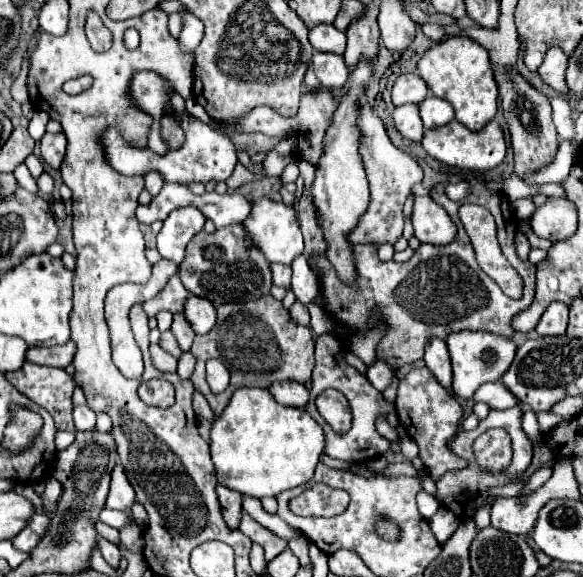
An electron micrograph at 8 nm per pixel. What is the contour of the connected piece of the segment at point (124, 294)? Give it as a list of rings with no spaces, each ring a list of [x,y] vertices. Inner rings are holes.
[[[162,258],[160,262],[156,262],[152,266],[152,278],[148,280],[148,284],[118,284],[114,286],[108,296],[106,296],[106,324],[108,324],[108,332],[110,332],[110,344],[112,344],[112,362],[116,364],[116,368],[126,376],[126,378],[140,378],[144,372],[143,356],[137,343],[134,342],[134,336],[132,336],[132,330],[130,330],[130,322],[128,322],[128,312],[134,304],[138,302],[146,302],[150,298],[154,298],[168,282],[170,276],[174,276],[178,270],[178,266],[166,258]]]

